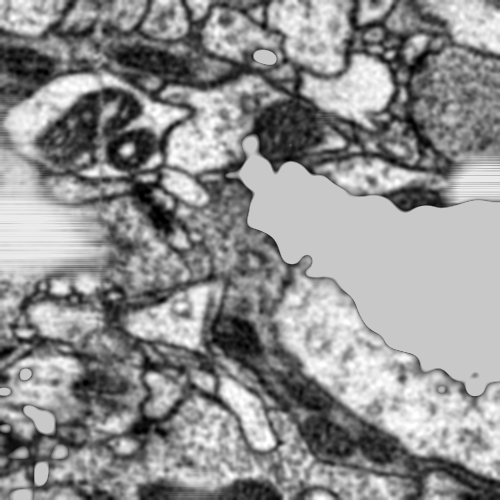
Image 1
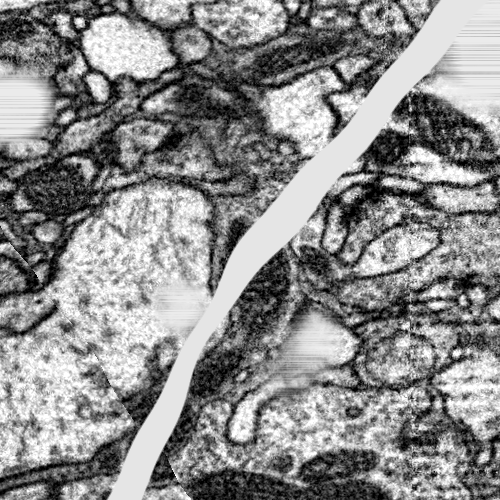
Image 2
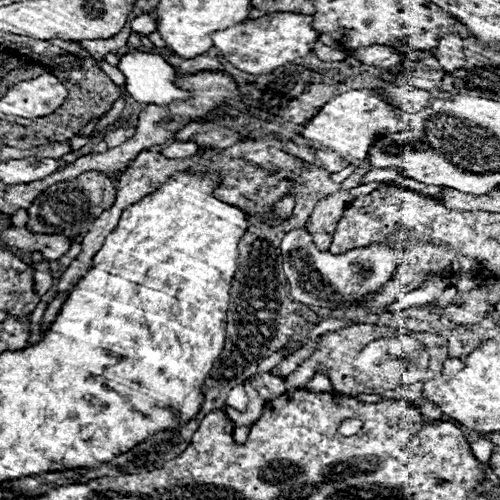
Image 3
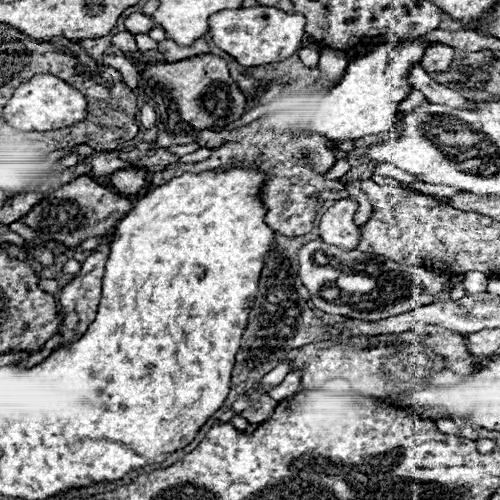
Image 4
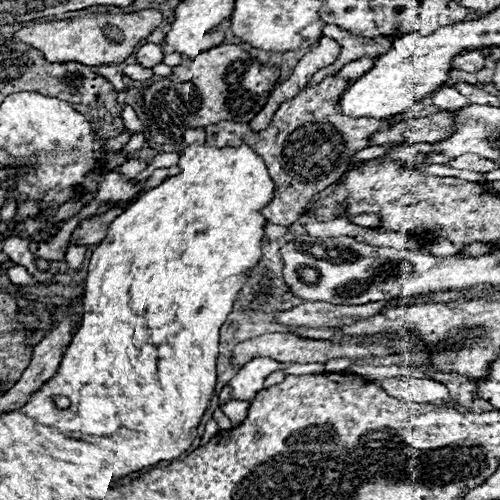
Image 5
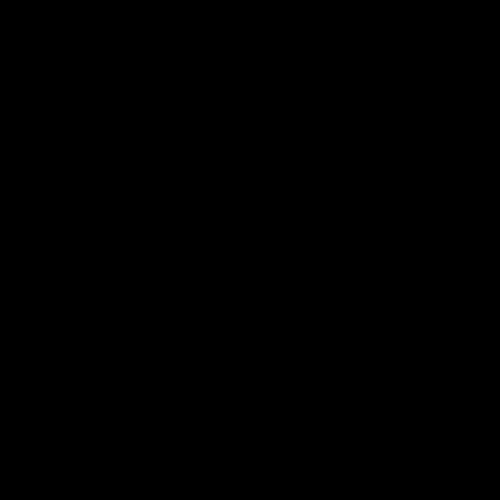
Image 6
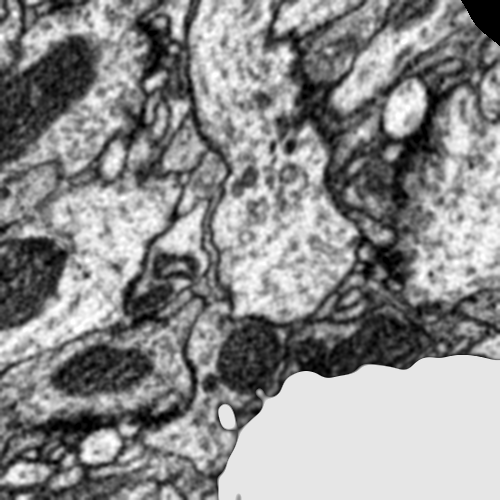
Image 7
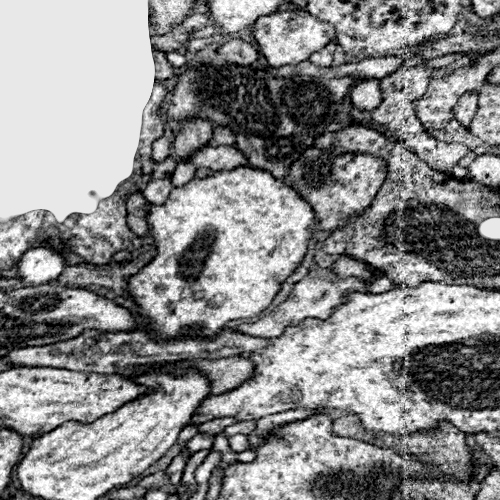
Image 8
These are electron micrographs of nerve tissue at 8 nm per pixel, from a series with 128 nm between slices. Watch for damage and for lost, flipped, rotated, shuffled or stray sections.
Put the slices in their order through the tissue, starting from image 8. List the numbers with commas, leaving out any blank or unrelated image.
8, 7, 5, 4, 3, 2, 1

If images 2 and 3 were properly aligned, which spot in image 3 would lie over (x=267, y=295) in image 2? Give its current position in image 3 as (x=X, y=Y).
(x=257, y=298)

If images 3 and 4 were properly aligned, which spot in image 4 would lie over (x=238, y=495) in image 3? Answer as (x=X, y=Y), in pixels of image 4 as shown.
(x=249, y=491)

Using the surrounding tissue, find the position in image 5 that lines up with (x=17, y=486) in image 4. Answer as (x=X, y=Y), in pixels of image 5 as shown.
(x=1, y=492)

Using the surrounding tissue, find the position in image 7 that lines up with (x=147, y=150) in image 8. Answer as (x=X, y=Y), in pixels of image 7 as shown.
(x=394, y=275)

